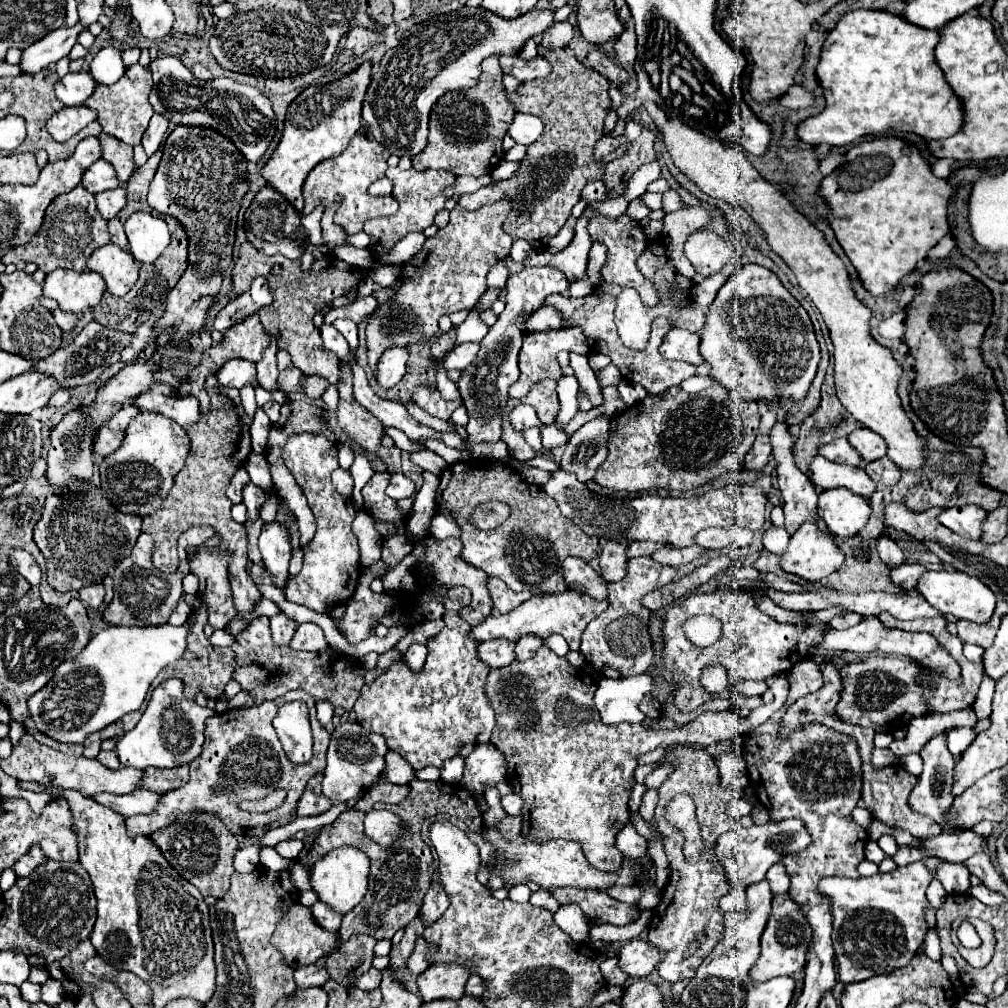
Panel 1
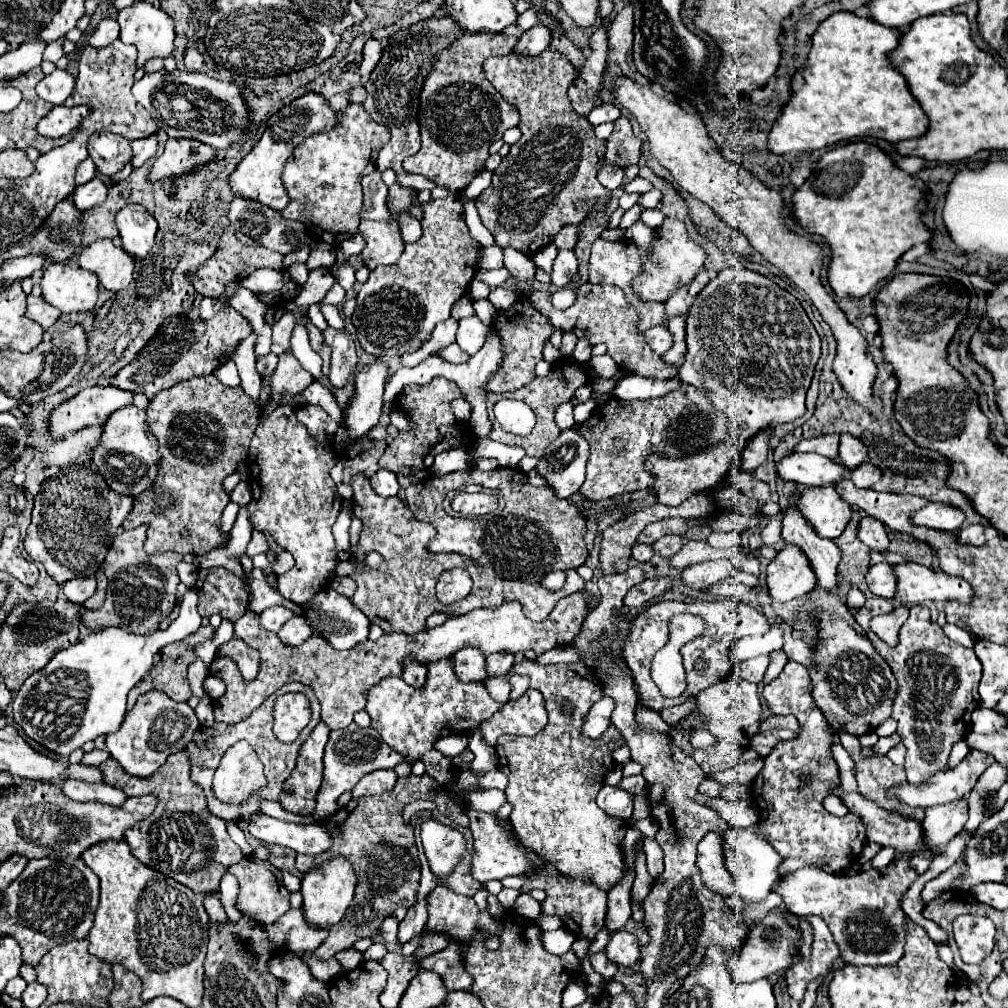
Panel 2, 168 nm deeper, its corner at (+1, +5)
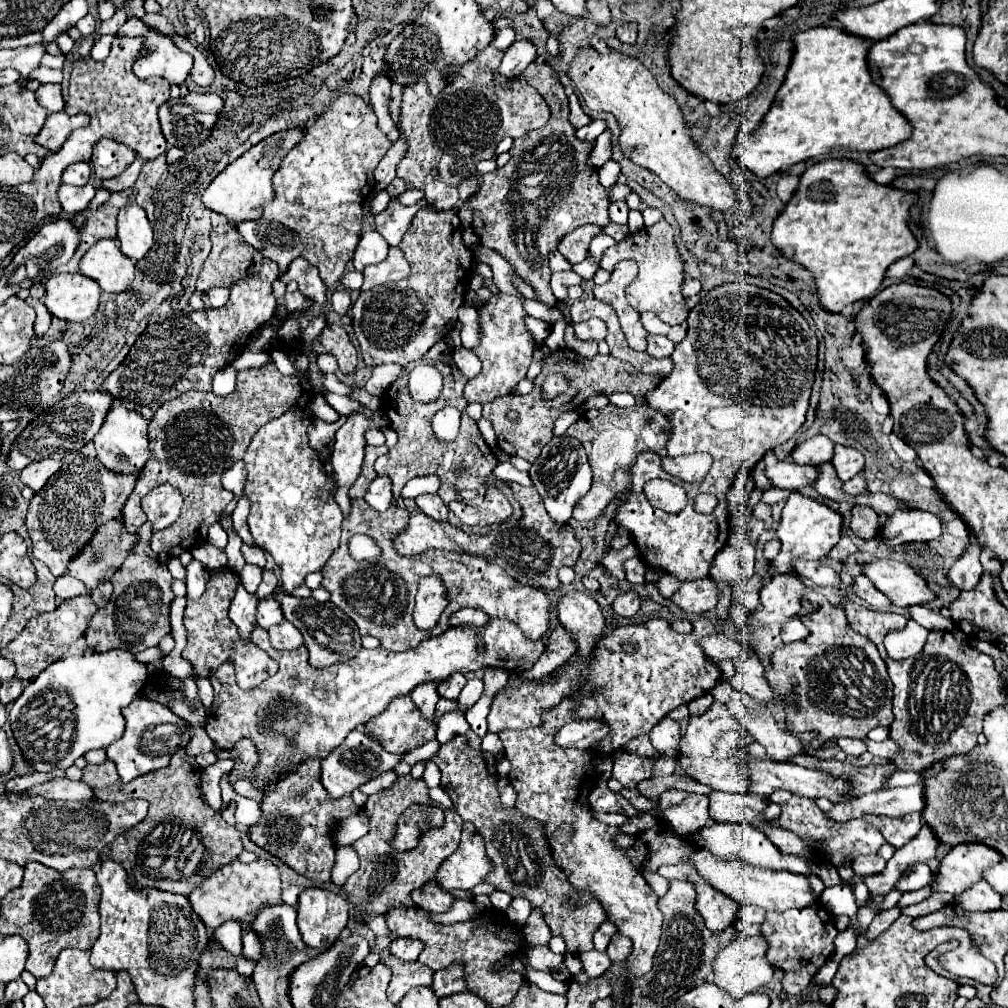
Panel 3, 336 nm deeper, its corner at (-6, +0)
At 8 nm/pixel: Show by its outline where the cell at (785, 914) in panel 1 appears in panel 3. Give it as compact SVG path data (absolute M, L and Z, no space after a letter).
M739 936L715 958L713 982L725 988L733 998L743 998L751 992L757 992L759 988L765 988L773 980L773 974L775 974L775 968L767 962L765 954L767 954L767 940L763 936L753 936L753 938Z

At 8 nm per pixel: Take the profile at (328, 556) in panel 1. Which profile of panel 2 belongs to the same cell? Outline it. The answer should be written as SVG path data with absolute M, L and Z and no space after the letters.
M292 405L278 407L272 415L268 415L254 431L250 451L246 457L246 465L250 469L248 485L252 489L252 501L248 503L248 519L252 523L252 529L268 533L282 549L292 553L294 567L278 577L278 591L282 597L304 603L310 601L316 591L328 587L330 573L336 567L334 561L334 537L332 537L332 523L336 521L340 509L342 509L342 497L336 493L336 485L330 477L330 469L336 465L338 455L330 445L318 443L296 419L296 409Z

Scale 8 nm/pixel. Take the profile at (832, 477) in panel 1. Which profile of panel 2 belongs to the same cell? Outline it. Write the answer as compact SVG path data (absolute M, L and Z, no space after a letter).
M790 453L776 463L776 475L796 485L822 487L836 483L840 477L850 477L850 469L842 469L836 461L818 453Z

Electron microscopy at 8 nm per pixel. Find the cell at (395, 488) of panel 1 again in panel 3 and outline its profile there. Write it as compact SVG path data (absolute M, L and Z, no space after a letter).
M379 476L371 482L367 494L365 494L365 500L371 508L383 512L391 506L393 502L393 494L391 494L391 478L389 476Z

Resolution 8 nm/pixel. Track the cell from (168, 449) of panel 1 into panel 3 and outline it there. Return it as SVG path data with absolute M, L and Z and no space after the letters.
M113 400L113 406L103 422L103 428L93 438L97 458L107 470L115 470L117 474L141 474L143 466L151 458L149 440L147 440L147 420L139 416L139 412L127 410L119 400Z

